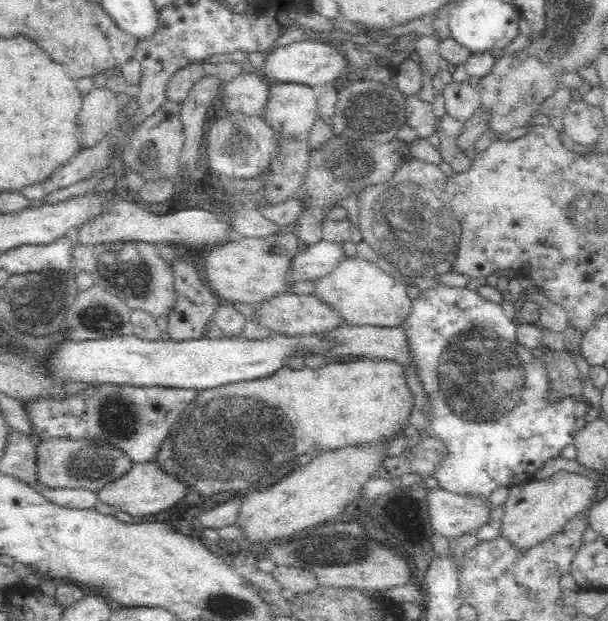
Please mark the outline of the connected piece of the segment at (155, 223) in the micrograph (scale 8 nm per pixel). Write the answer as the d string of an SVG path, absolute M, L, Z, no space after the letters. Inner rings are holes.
M113 200L105 204L104 211L95 218L78 226L77 241L81 243L99 244L106 242L148 242L149 244L167 241L172 245L183 244L199 246L203 244L217 244L229 242L231 239L229 223L221 222L219 216L211 210L184 209L177 212L157 215L147 211L138 201Z

